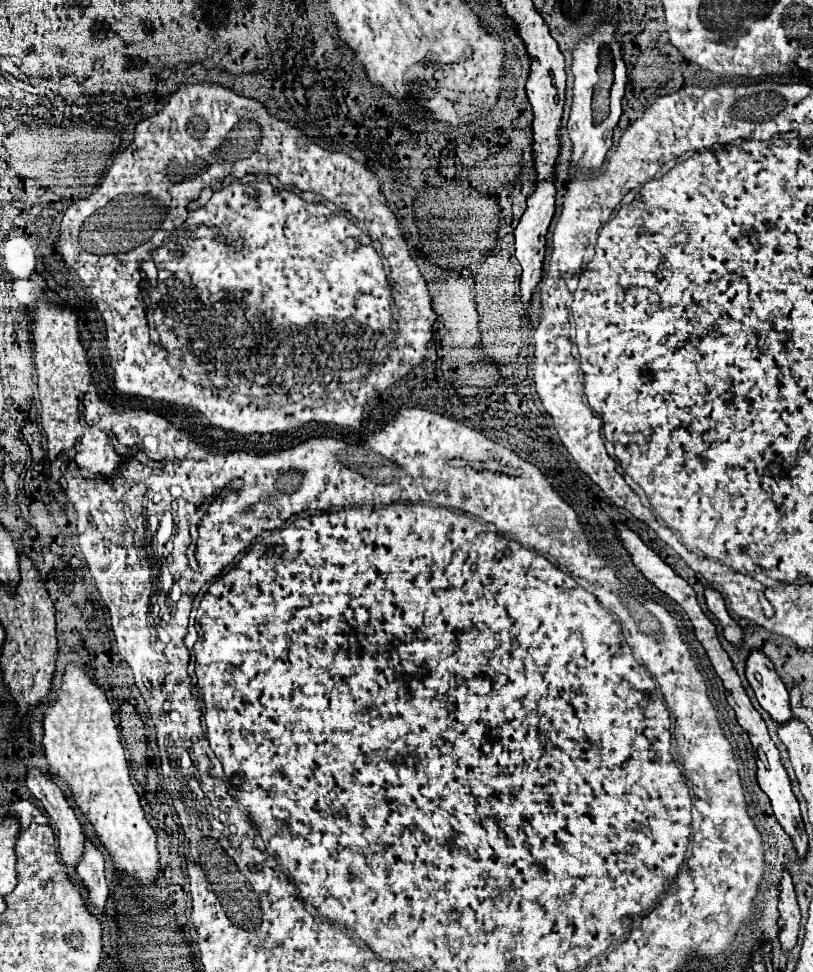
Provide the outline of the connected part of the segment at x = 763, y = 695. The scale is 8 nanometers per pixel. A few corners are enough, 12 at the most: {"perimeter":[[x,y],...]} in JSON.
{"perimeter":[[751,651],[745,675],[777,725],[795,717],[789,693],[763,651]]}

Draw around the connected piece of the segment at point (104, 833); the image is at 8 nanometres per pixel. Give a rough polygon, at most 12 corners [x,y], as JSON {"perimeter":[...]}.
{"perimeter":[[79,665],[45,709],[49,771],[113,865],[153,887],[155,831],[113,709]]}

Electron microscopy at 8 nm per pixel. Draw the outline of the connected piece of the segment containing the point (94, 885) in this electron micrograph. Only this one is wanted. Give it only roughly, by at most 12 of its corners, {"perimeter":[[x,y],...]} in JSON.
{"perimeter":[[85,835],[75,871],[89,903],[105,907],[109,895],[101,851]]}

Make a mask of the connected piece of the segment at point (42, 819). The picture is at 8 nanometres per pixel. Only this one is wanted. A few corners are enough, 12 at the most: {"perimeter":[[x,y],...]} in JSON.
{"perimeter":[[31,801],[9,805],[9,813],[27,829],[33,821],[49,825],[49,819]]}

